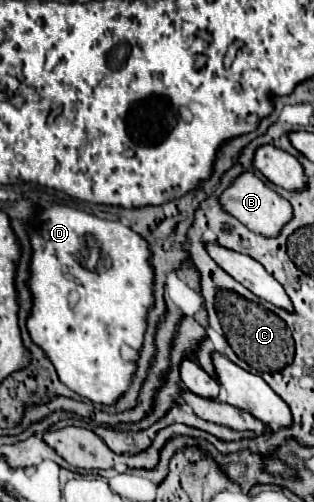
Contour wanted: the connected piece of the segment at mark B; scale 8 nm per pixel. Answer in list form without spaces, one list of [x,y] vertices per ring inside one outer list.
[[[243,170],[241,174],[237,174],[233,178],[233,182],[223,190],[223,194],[219,196],[219,202],[223,206],[225,212],[229,212],[231,216],[235,216],[241,224],[245,224],[249,230],[263,234],[263,236],[277,236],[277,232],[281,230],[281,226],[289,220],[291,216],[291,204],[281,198],[277,192],[273,192],[271,188],[267,188],[253,172]]]

